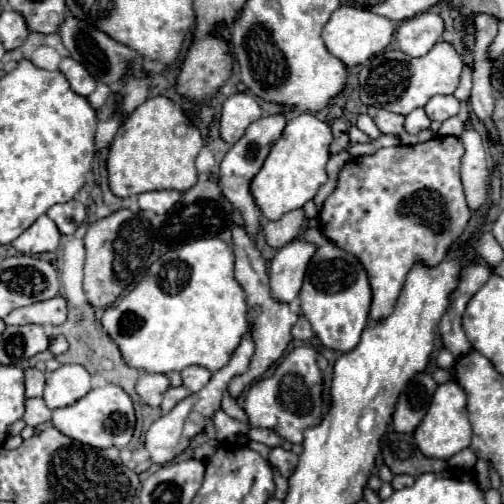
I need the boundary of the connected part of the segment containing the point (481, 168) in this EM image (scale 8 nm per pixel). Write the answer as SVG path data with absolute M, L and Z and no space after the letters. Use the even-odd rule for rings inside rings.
M466 130L460 136L466 152L462 156L462 184L466 200L472 210L478 210L488 196L488 164L484 154L484 140L476 130Z

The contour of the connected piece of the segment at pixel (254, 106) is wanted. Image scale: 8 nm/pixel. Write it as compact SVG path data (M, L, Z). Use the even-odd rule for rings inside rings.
M238 92L230 96L220 114L220 136L228 144L236 144L240 136L244 136L246 128L262 118L262 108L258 106L256 98L246 92Z

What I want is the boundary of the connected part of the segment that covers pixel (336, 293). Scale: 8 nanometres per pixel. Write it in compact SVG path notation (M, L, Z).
M308 228L302 238L318 246L314 258L308 264L306 280L300 290L302 314L312 324L312 330L326 348L350 352L360 342L360 334L370 320L372 288L368 274L356 256L338 248L318 228Z

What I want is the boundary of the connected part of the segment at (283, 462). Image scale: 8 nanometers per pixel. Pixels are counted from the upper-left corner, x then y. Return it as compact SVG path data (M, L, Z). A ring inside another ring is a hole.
M278 446L278 448L272 448L272 452L270 452L270 462L272 462L274 466L278 466L278 470L282 472L284 478L288 478L288 476L294 472L296 464L298 464L298 456L296 456L294 452L284 450L282 446Z

